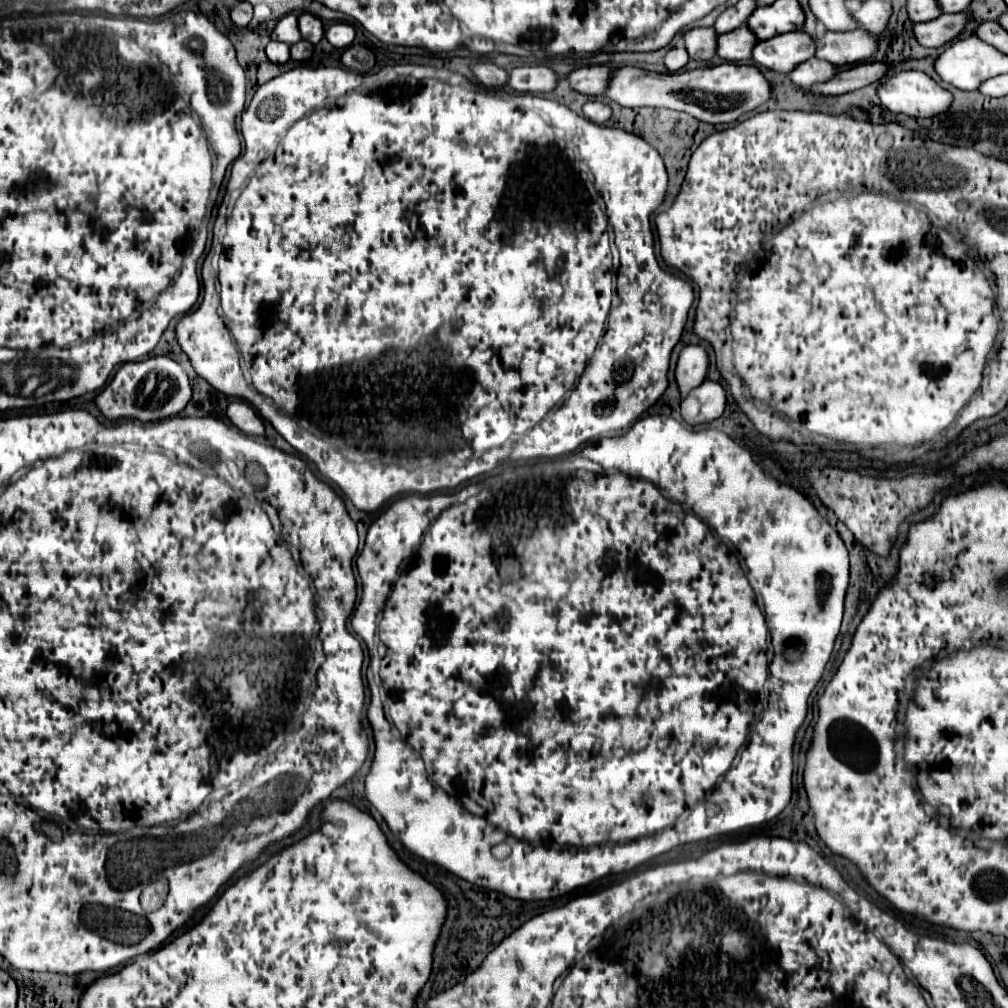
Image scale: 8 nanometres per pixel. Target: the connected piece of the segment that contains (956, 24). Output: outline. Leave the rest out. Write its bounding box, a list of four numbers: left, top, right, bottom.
[914,12,972,48]

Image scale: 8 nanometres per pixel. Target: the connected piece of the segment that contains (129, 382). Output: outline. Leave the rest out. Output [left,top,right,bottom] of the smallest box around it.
[94,356,192,422]

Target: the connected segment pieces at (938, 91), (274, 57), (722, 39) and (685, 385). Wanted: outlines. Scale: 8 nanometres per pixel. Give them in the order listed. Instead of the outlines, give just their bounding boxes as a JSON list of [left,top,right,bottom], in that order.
[[878,70,952,118],[266,42,290,64],[718,24,758,62],[676,346,708,394]]

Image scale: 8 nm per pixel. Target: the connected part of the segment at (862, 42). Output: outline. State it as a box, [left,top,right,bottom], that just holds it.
[816,28,878,66]

